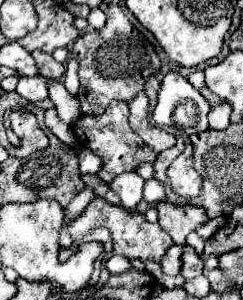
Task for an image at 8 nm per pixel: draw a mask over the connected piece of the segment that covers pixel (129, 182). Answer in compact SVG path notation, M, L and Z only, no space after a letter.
M127 171L111 181L111 189L121 197L121 205L125 209L135 209L143 197L143 183L143 177L139 177L135 171Z

